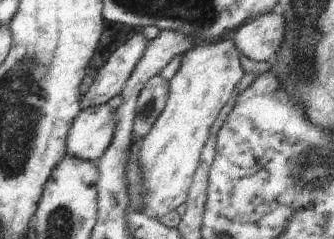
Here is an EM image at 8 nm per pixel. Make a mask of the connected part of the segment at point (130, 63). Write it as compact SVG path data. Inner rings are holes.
M140 32L108 57L98 74L93 77L89 89L82 94L80 106L83 110L106 104L109 99L122 93L128 77L141 59L148 43Z

